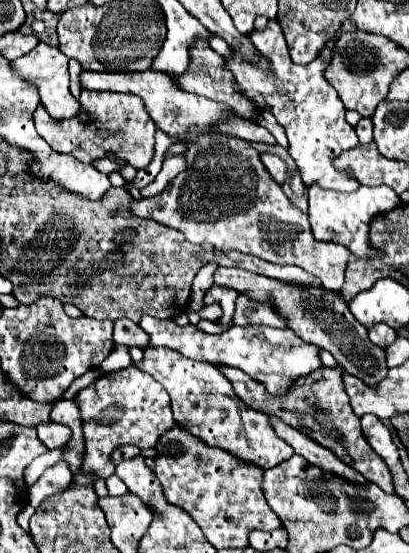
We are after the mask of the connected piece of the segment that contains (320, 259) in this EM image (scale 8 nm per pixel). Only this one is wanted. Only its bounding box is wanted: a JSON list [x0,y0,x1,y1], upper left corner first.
[80,68,350,292]

